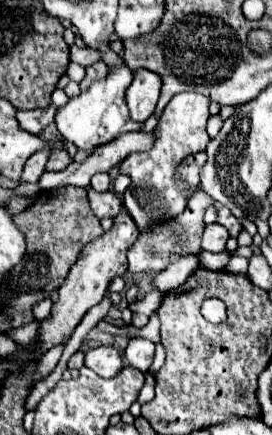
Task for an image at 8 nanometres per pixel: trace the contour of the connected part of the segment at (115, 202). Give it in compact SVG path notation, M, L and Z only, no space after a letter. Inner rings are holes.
M88 187L88 199L90 199L90 207L92 213L96 217L116 217L124 207L122 207L122 199L112 193L112 191L104 191L104 193L96 193L92 187Z

